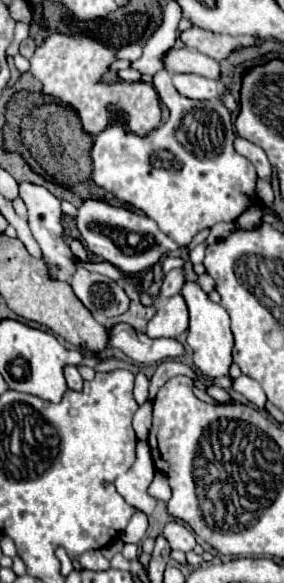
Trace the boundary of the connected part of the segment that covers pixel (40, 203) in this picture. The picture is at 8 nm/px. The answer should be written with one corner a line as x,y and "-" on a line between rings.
29,181
19,183
19,197
23,199
23,203
29,209
29,227
31,227
35,241
39,243
39,247
43,251
43,257
47,261
51,277
61,279
61,281
69,281
71,273
75,271
75,255
69,249
69,245
61,239
61,235
63,235
63,227
61,227
63,211
59,207
59,199
53,193
49,193
49,189
35,185
35,183
29,183

